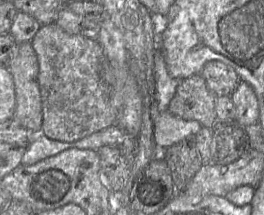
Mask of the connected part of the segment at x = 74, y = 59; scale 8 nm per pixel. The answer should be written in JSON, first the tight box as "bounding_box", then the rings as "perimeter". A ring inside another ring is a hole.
{"bounding_box":[31,23,117,142],"perimeter":[[[52,23],[40,27],[31,45],[39,66],[42,135],[60,142],[75,142],[116,125],[117,101],[103,79],[105,55],[96,38],[67,33]]]}

